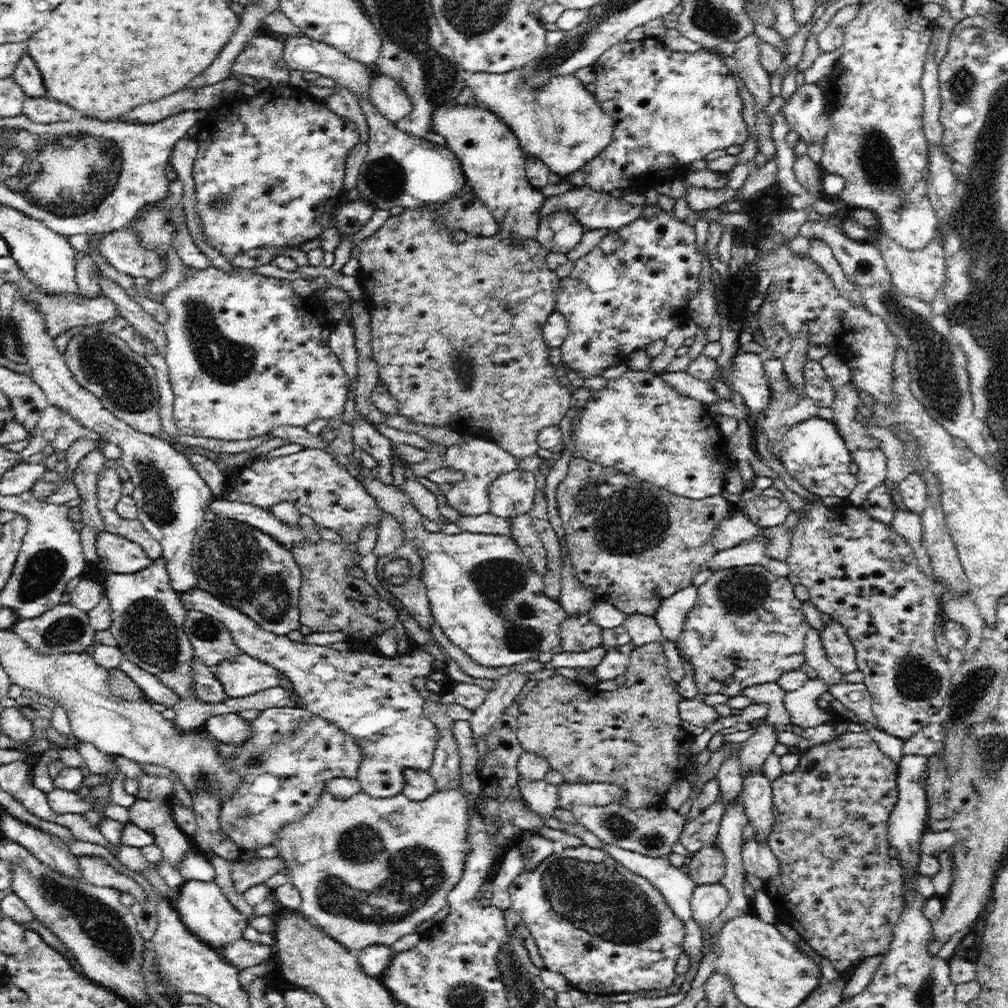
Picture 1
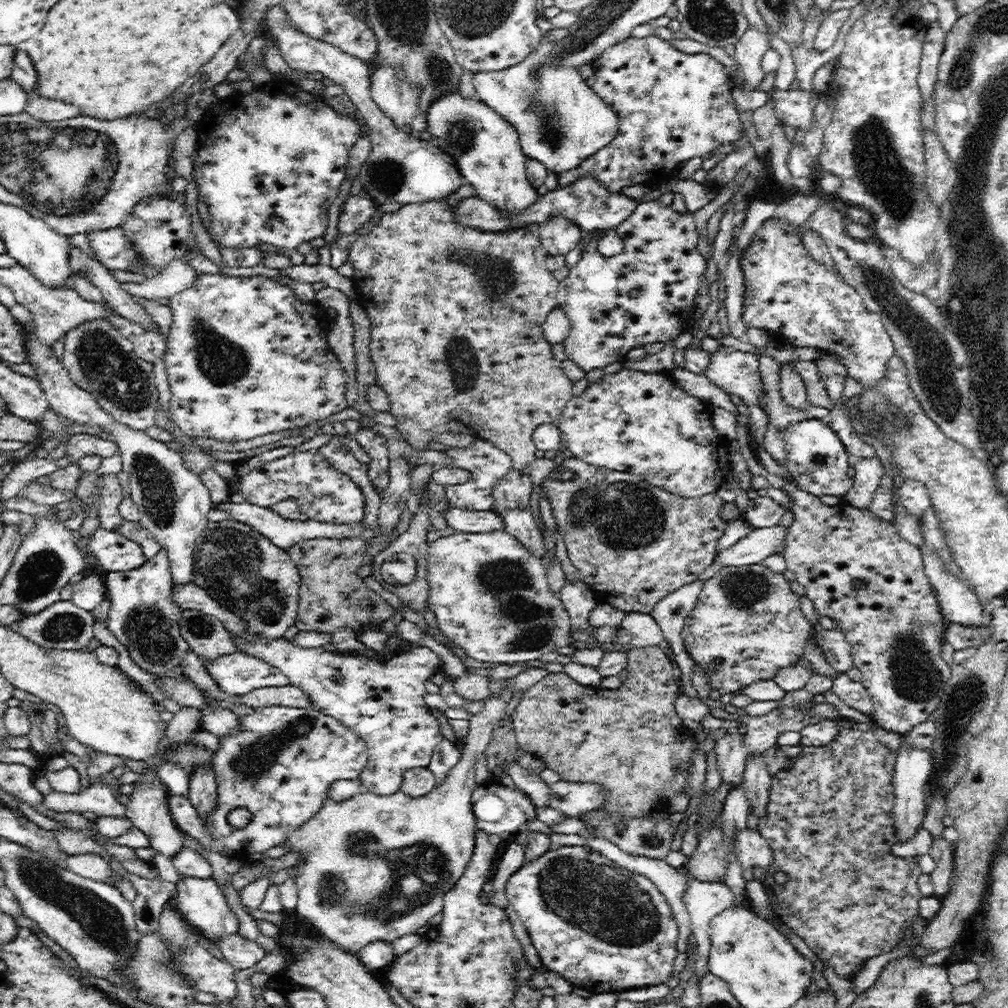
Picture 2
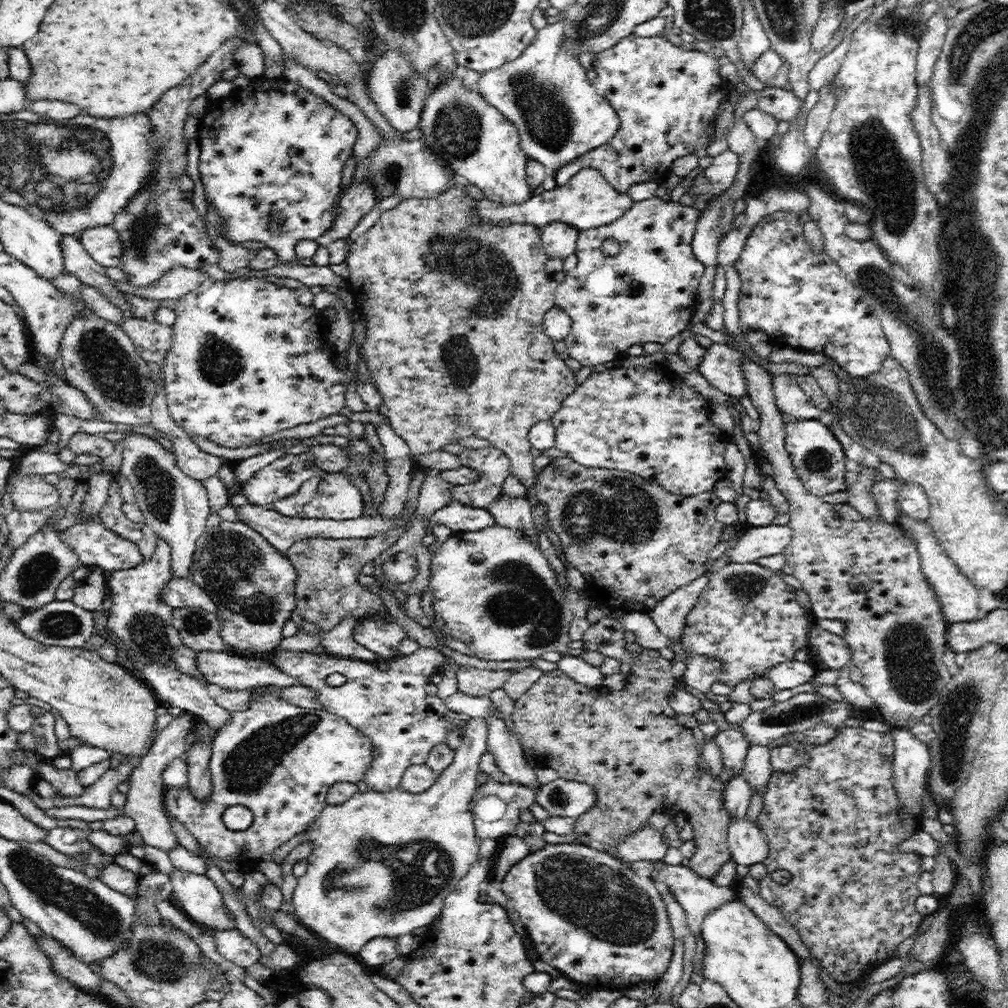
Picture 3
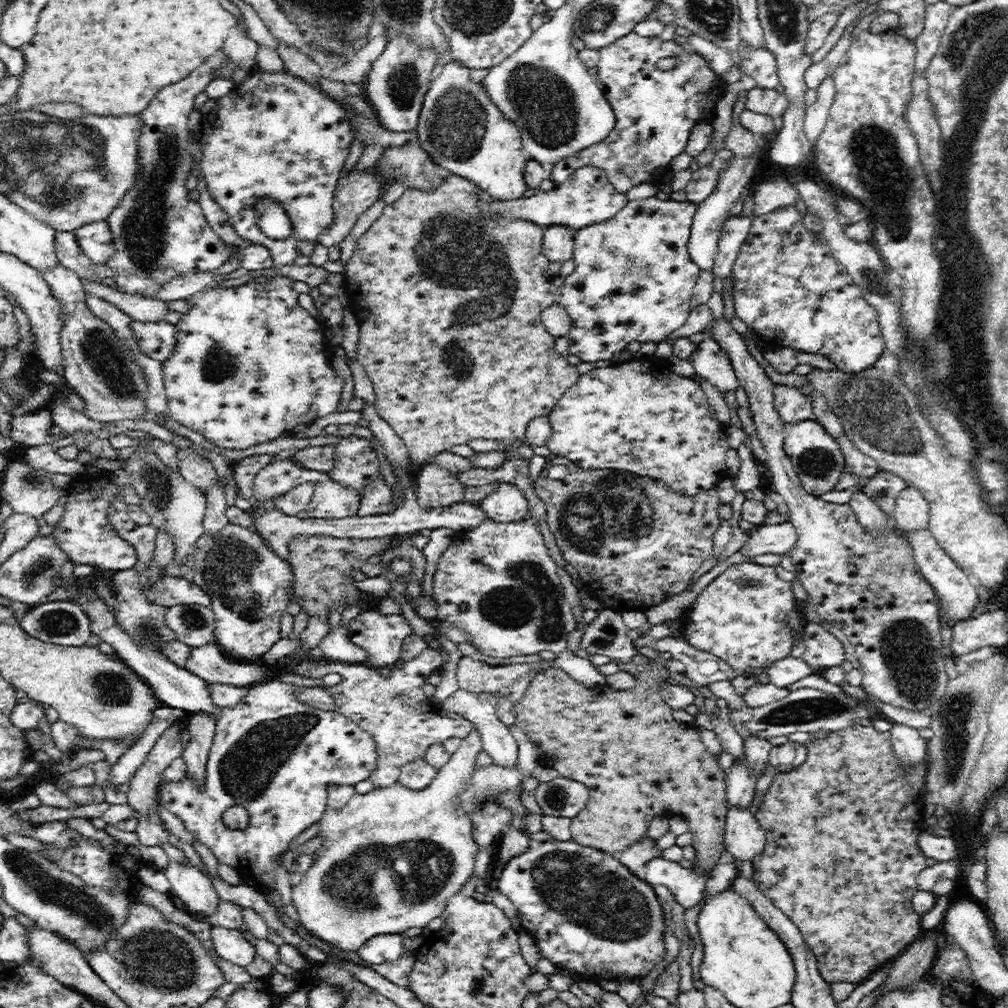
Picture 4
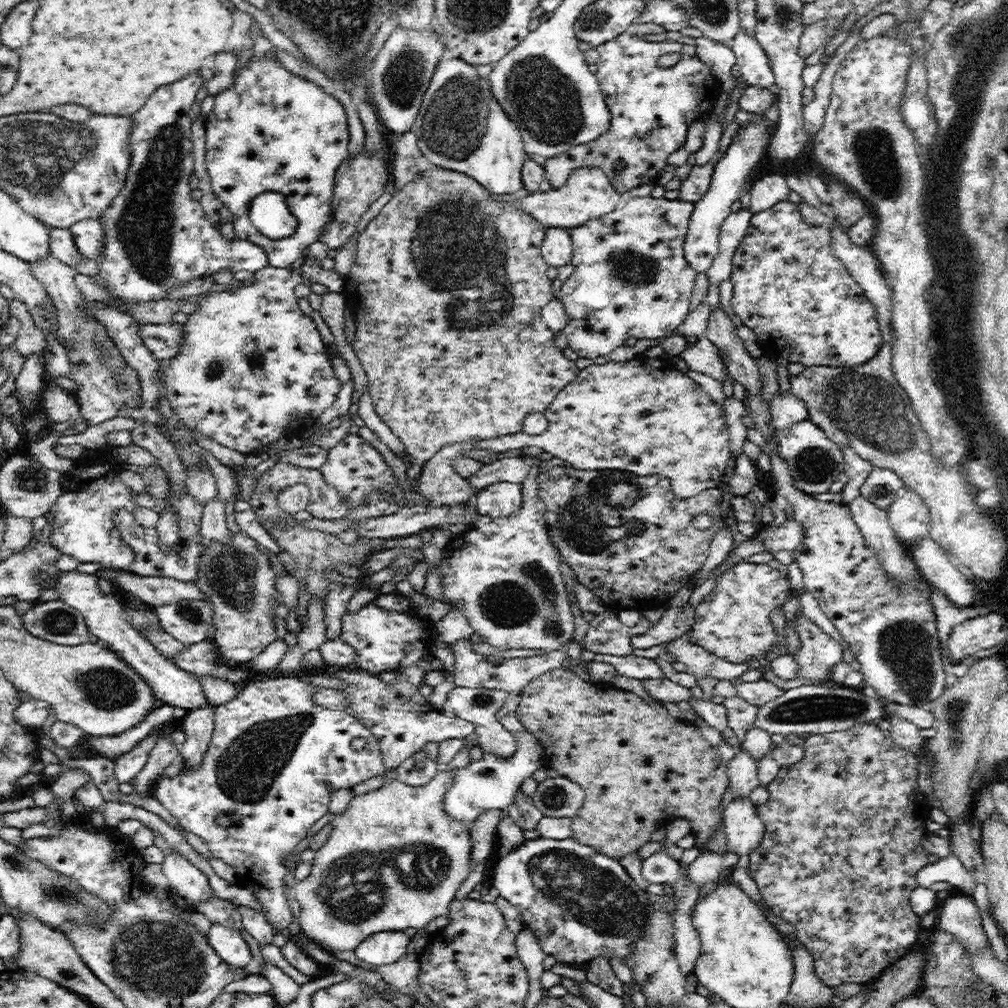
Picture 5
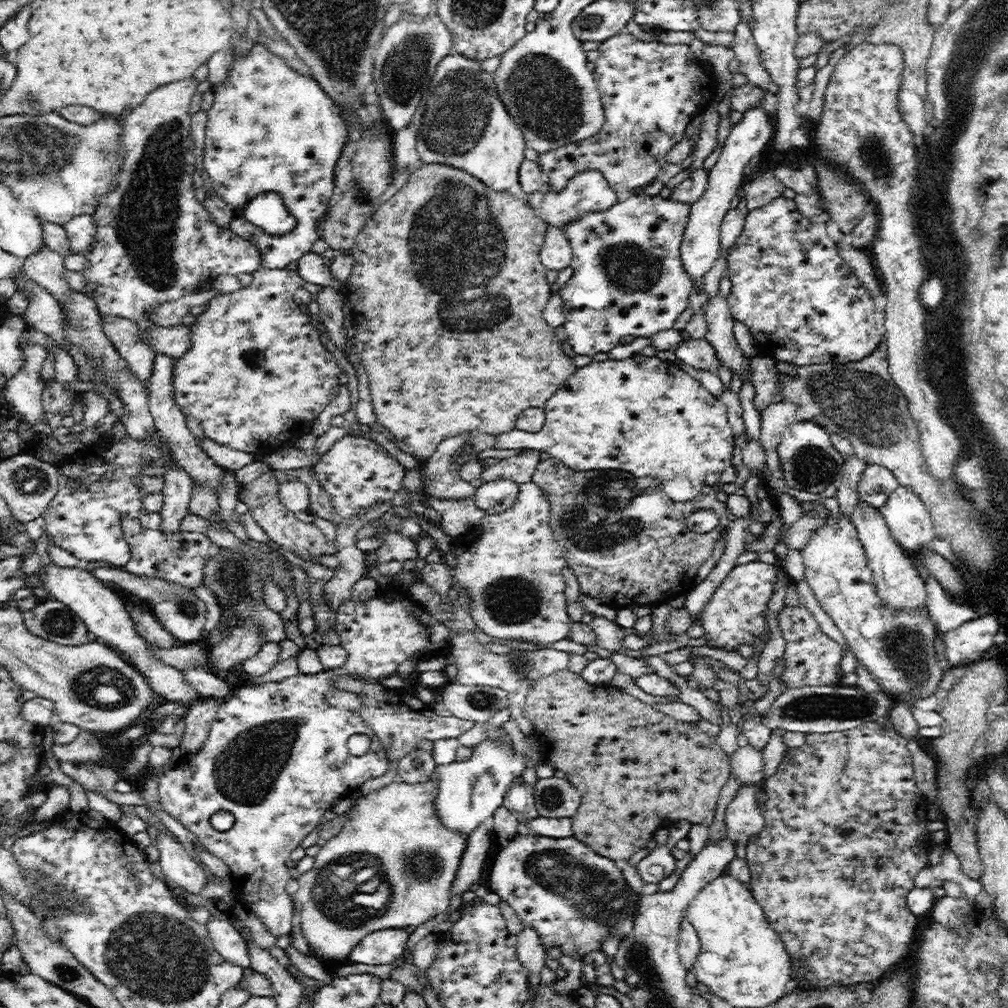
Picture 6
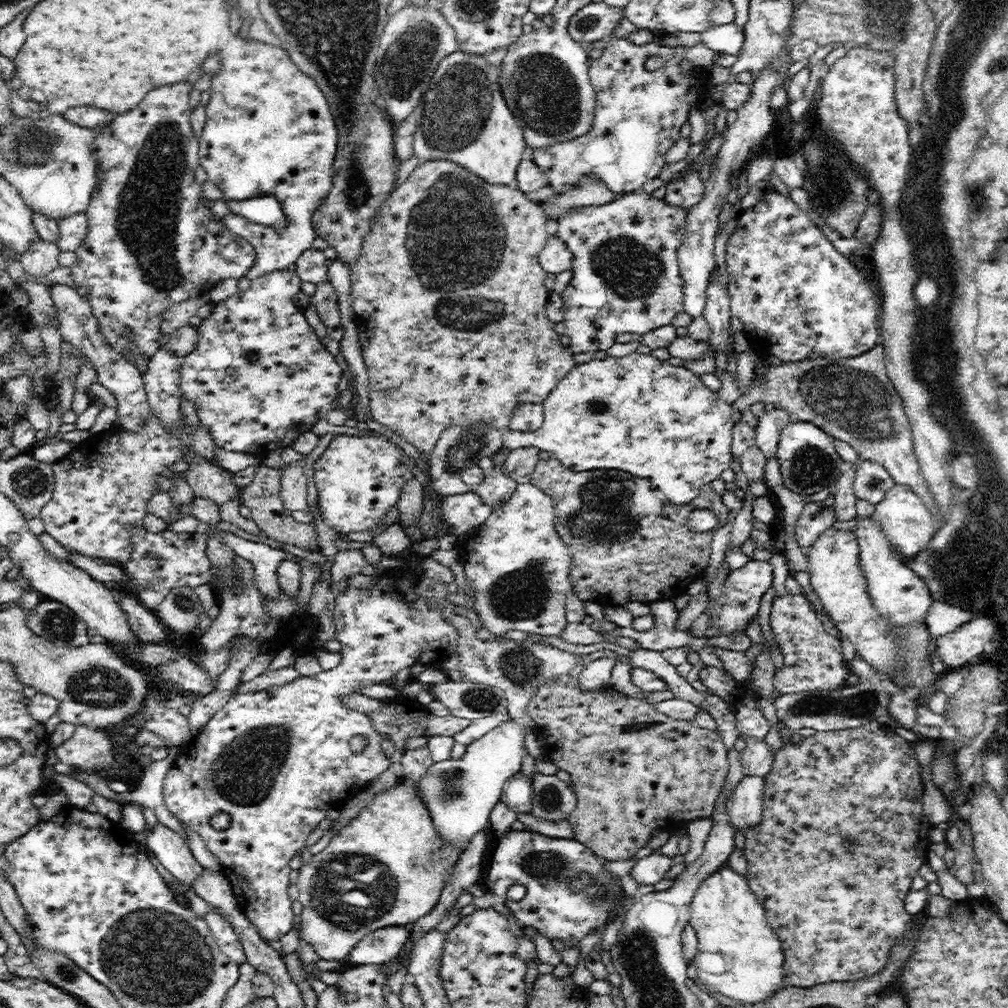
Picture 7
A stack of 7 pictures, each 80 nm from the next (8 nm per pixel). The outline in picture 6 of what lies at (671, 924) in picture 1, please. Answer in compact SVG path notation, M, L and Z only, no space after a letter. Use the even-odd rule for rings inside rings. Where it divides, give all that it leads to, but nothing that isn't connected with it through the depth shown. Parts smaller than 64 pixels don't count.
M519 834L515 839L512 839L510 844L507 844L505 849L496 851L492 857L494 862L492 863L490 886L488 889L497 893L502 900L506 901L510 907L515 909L524 926L531 926L536 930L540 937L540 943L542 943L542 947L546 952L551 948L558 948L563 957L579 958L582 960L583 958L586 958L588 954L592 954L592 952L603 952L602 946L604 946L604 942L610 940L610 938L616 938L621 945L621 942L628 939L636 928L638 914L641 913L643 895L638 893L636 888L632 887L630 883L626 881L626 876L621 869L620 862L598 854L591 846L580 842L573 836L568 836L566 838L550 838L548 836L540 836L536 834L523 837Z

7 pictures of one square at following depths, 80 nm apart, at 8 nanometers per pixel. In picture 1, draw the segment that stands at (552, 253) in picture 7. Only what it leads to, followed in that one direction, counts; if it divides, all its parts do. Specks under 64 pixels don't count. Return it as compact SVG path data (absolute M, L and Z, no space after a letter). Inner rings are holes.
M560 206L554 212L542 214L537 241L549 252L568 253L582 240L585 228L569 208Z

